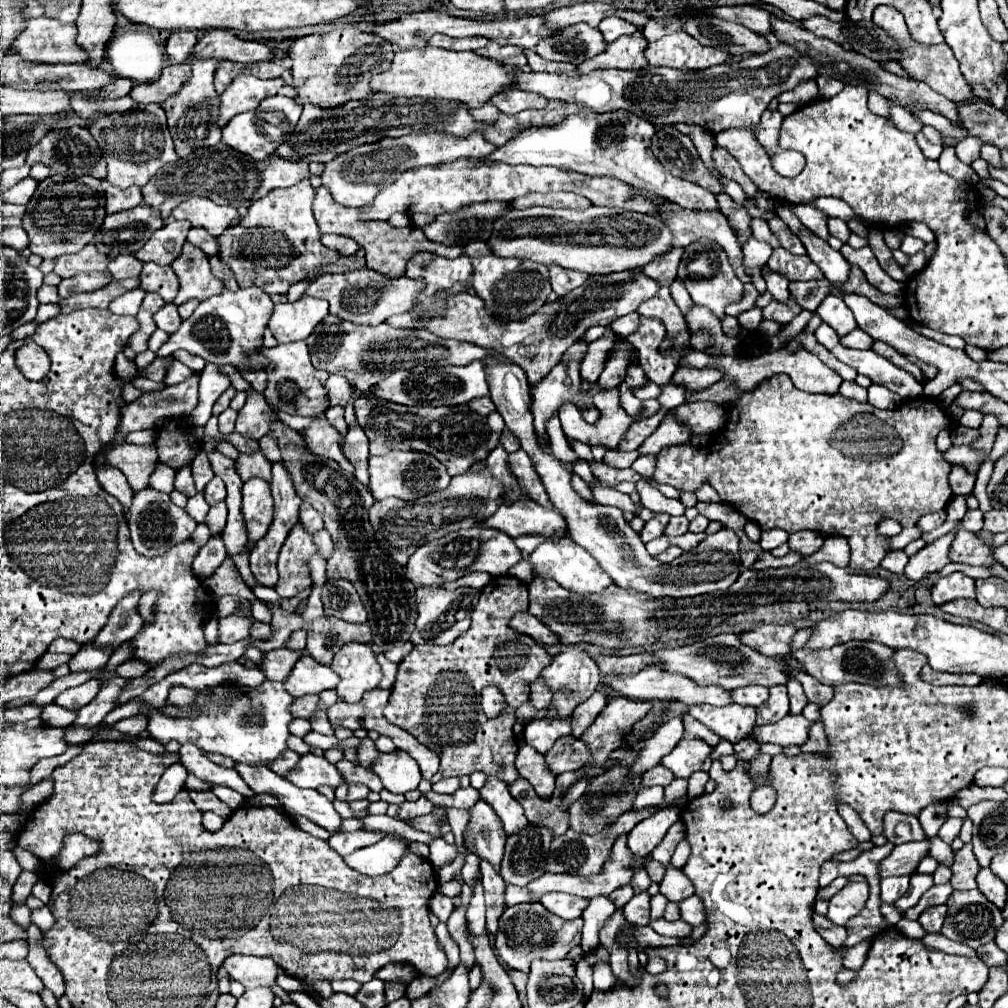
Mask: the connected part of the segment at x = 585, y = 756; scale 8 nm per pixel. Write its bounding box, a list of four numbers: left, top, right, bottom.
[544,736,592,774]

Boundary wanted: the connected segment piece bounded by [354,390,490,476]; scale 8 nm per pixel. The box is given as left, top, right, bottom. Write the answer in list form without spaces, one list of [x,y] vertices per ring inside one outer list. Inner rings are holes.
[[[362,392],[354,402],[358,424],[370,440],[370,454],[380,456],[388,450],[420,450],[436,456],[444,466],[448,466],[448,474],[464,474],[474,464],[488,458],[488,424],[486,416],[470,410],[466,404],[462,406],[444,406],[444,408],[412,408],[394,402],[386,402],[370,392]]]

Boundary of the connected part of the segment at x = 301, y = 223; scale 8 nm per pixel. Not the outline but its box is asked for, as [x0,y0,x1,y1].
[218,180,366,294]

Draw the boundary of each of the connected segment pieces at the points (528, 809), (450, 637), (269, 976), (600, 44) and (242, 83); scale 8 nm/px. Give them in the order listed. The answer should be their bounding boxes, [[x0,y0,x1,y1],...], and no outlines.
[[510,776,570,836],[410,586,478,644],[224,954,280,988],[536,22,606,64],[218,76,284,128]]

